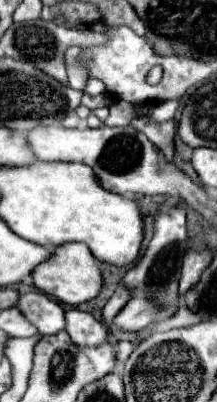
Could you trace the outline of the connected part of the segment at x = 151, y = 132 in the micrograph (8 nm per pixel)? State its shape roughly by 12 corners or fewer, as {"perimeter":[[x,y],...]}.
{"perimeter":[[134,117],[138,127],[172,161],[176,121],[156,123],[150,117]]}

